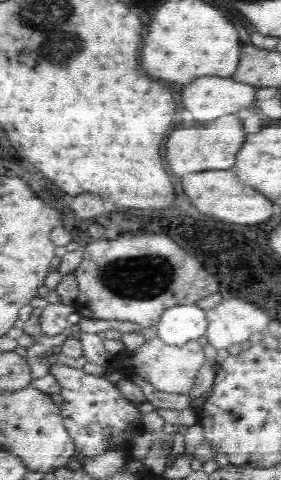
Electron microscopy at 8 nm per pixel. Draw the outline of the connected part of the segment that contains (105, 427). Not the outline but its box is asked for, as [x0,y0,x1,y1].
[48,361,139,456]

